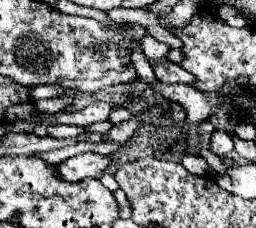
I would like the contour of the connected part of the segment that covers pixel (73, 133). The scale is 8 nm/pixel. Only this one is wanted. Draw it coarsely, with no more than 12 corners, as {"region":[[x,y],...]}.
{"region":[[52,125],[48,135],[62,139],[78,139],[84,127]]}

